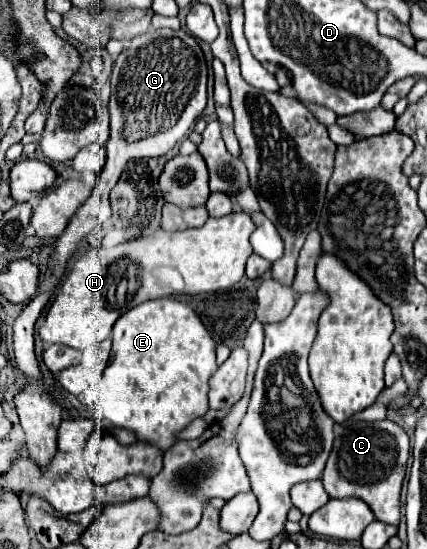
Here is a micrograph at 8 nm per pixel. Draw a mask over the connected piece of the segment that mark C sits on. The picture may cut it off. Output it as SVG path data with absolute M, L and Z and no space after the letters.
M367 421L349 423L341 435L335 437L331 457L323 471L323 485L329 497L345 499L357 497L363 499L375 519L387 525L399 525L399 495L405 479L407 459L411 453L409 437L395 421L377 421L369 425Z

